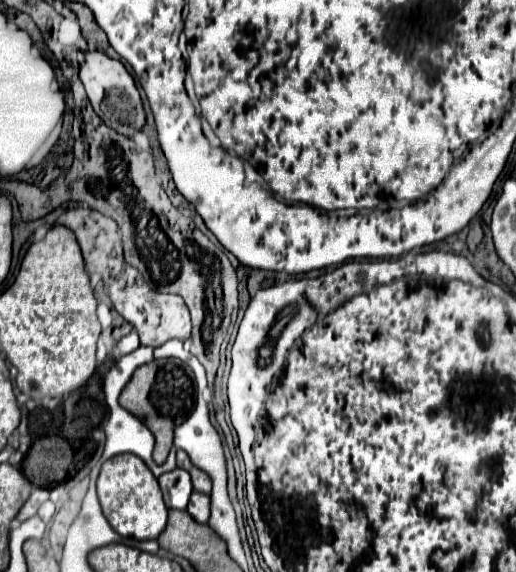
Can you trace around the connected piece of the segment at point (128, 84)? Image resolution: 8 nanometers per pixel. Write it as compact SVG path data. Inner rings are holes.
M89 49L89 53L85 53L85 63L81 65L81 81L85 85L87 97L95 113L105 121L105 125L109 125L111 129L115 129L117 133L125 137L133 137L135 129L145 127L145 111L139 97L139 89L135 85L133 75L127 71L127 67L121 61L109 59L105 53ZM129 95L133 95L135 99L139 97L139 99L133 101L133 97Z

